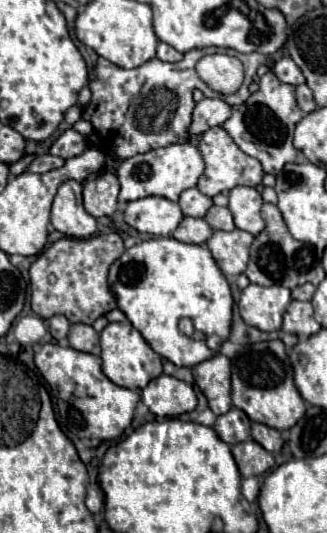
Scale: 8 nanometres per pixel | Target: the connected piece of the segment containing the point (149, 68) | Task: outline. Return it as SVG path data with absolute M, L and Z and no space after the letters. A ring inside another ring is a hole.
M218 48L190 50L184 54L180 62L162 62L152 58L134 70L124 70L112 64L106 58L98 58L96 78L88 84L92 98L90 104L82 108L82 120L88 120L94 126L94 134L98 136L98 146L102 152L114 152L118 160L132 158L136 154L150 152L160 146L184 144L188 142L188 126L192 122L192 90L200 88L204 96L214 98L214 90L210 90L196 74L196 62L212 52L222 52ZM122 86L142 86L138 92L128 94ZM186 134L186 138L182 138Z

